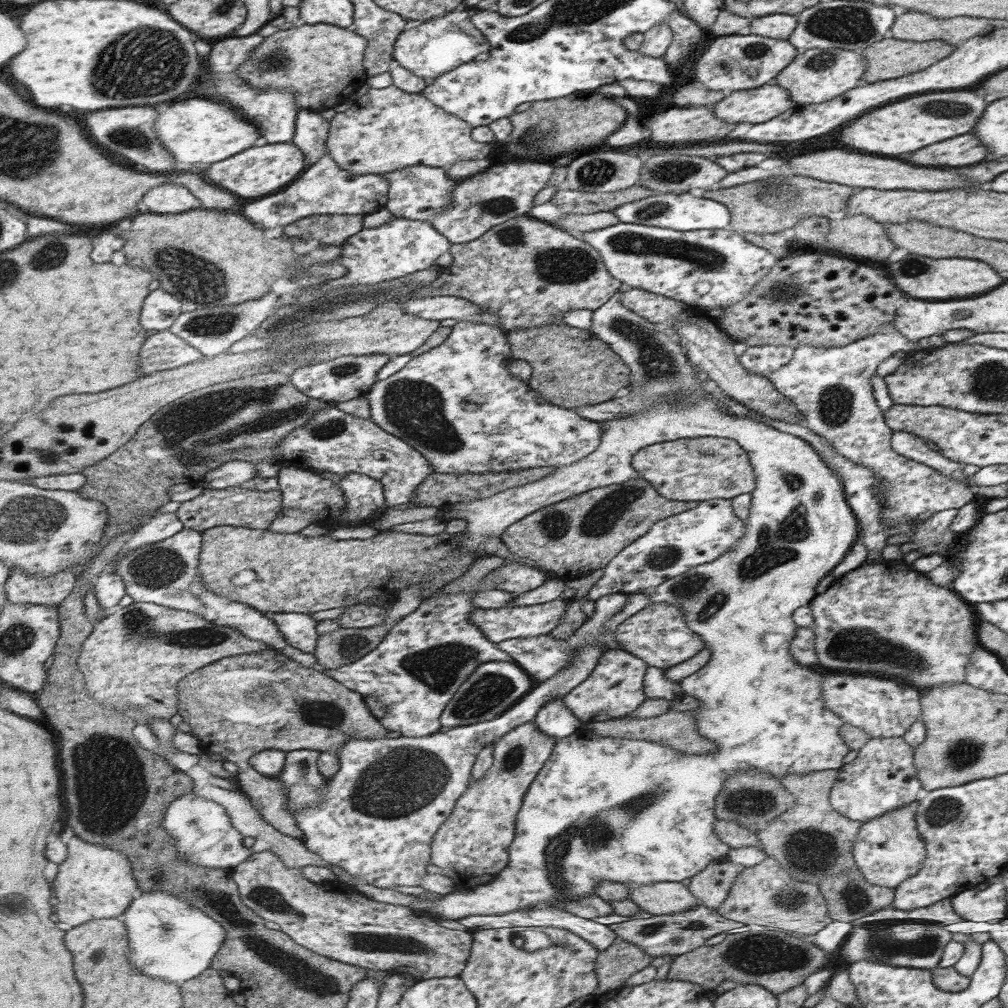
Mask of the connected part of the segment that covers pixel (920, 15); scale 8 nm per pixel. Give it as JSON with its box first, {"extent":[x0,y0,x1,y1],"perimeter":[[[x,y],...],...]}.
{"extent":[890,10,990,44],"perimeter":[[[908,10],[900,16],[894,14],[894,24],[890,29],[893,37],[898,40],[944,40],[950,44],[958,44],[990,28],[990,19],[987,18],[934,18],[924,12]]]}

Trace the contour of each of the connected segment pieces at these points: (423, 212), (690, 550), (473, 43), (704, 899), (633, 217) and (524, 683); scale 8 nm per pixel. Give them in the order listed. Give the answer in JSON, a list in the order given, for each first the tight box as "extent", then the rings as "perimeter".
[{"extent":[382,166,458,222],"perimeter":[[[416,166],[382,175],[389,182],[389,201],[385,209],[398,217],[432,222],[434,214],[449,206],[451,193],[458,180],[450,179],[442,167]]]},{"extent":[586,499,747,599],"perimeter":[[[714,499],[702,501],[693,509],[686,510],[680,514],[662,519],[654,524],[648,533],[644,533],[632,545],[628,545],[622,552],[618,553],[608,565],[605,566],[604,575],[589,590],[586,599],[596,599],[612,593],[639,593],[651,591],[667,580],[681,576],[688,569],[696,565],[718,560],[722,553],[730,552],[734,545],[739,544],[746,534],[747,523],[740,520],[732,512],[732,499]]]},{"extent":[393,8,490,81],"perimeter":[[[464,8],[429,18],[415,28],[402,31],[394,43],[393,60],[395,65],[399,64],[416,76],[432,81],[460,65],[474,61],[478,54],[490,52],[490,48],[489,39],[473,23],[471,10]]]},{"extent":[689,861,744,910],"perimeter":[[[713,861],[701,873],[690,878],[689,890],[697,896],[700,904],[718,910],[729,897],[734,879],[742,875],[744,866],[734,862]]]},{"extent":[612,192,730,232],"perimeter":[[[690,192],[680,194],[660,193],[637,202],[618,206],[612,212],[618,217],[620,223],[664,227],[682,232],[728,228],[728,222],[730,222],[730,212],[724,204],[720,204],[716,200],[708,200],[708,198],[696,198]]]},{"extent":[441,661,535,728],"perimeter":[[[488,661],[478,666],[478,674],[470,674],[458,690],[458,698],[446,705],[445,712],[441,714],[441,722],[445,728],[476,724],[495,719],[499,714],[516,704],[535,683],[532,677],[516,662]]]}]

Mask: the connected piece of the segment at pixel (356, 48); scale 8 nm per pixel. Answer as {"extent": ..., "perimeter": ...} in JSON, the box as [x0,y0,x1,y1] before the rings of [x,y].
{"extent":[236,23,368,110],"perimeter":[[[300,23],[297,27],[280,30],[266,38],[266,42],[252,52],[250,62],[242,64],[236,74],[258,89],[294,89],[301,108],[312,110],[340,96],[340,90],[348,88],[352,82],[358,80],[358,88],[366,82],[362,58],[368,41],[353,28]]]}

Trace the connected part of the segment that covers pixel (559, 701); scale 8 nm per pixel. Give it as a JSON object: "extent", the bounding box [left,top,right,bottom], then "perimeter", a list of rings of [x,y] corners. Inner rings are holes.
{"extent":[533,696,582,741],"perimeter":[[[564,696],[554,698],[542,706],[541,712],[537,714],[533,722],[537,724],[538,730],[542,730],[546,736],[556,741],[577,732],[582,723],[566,706]]]}

